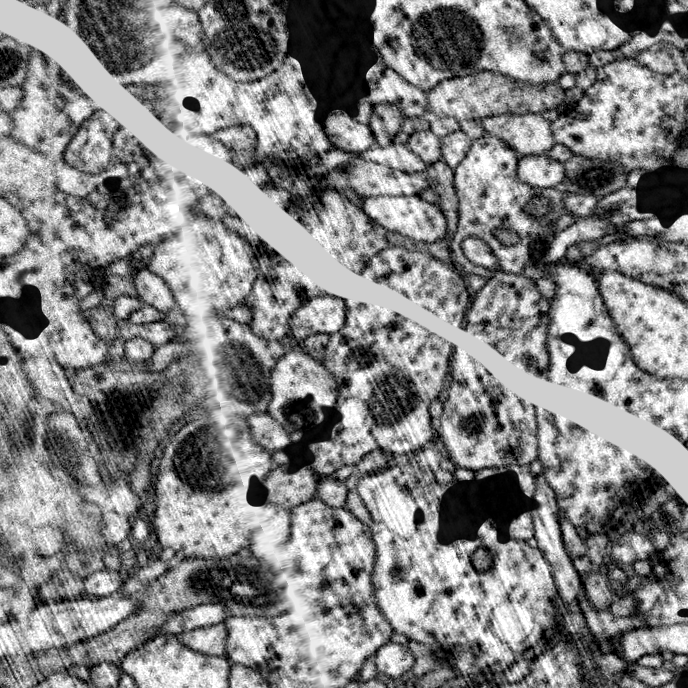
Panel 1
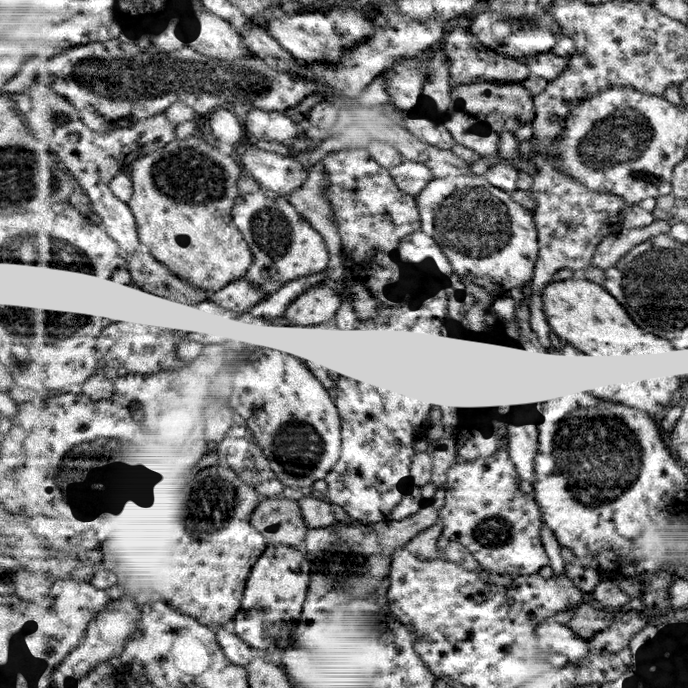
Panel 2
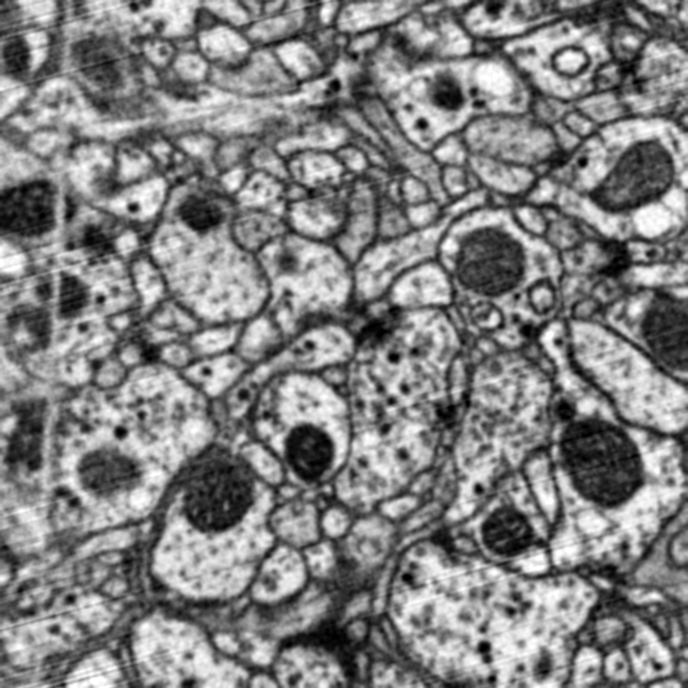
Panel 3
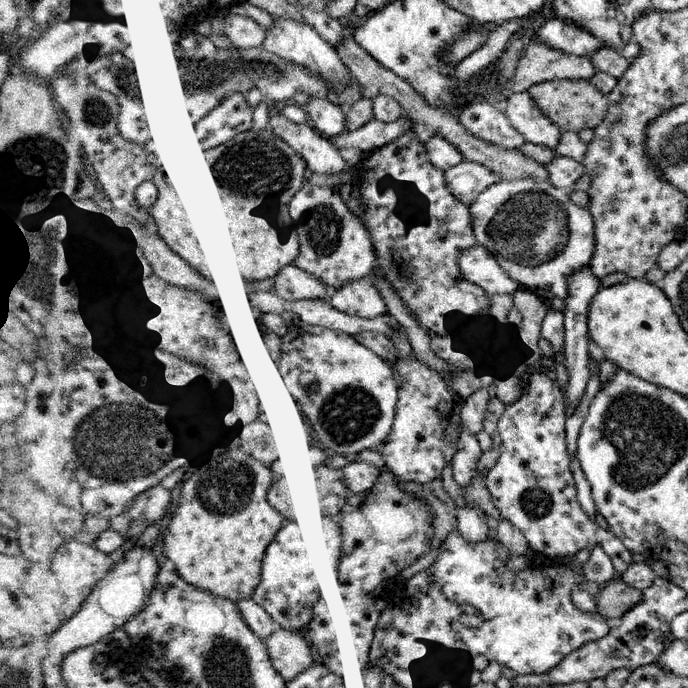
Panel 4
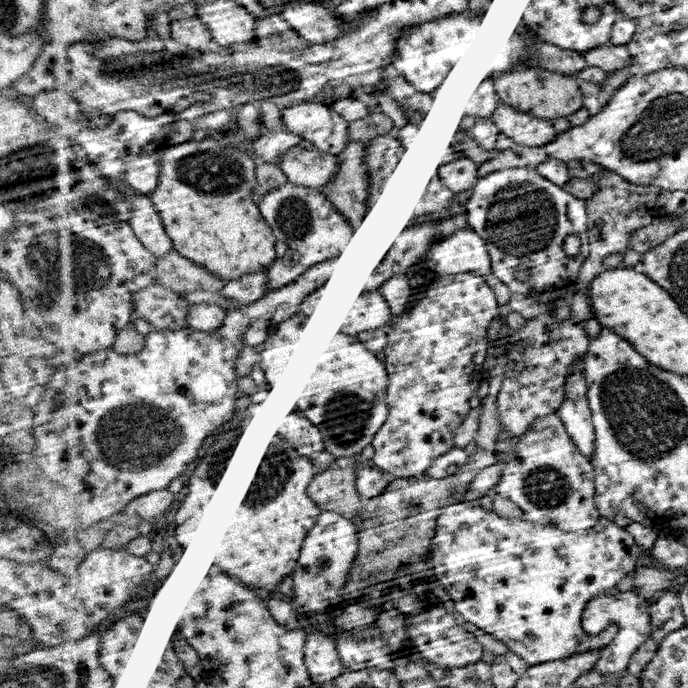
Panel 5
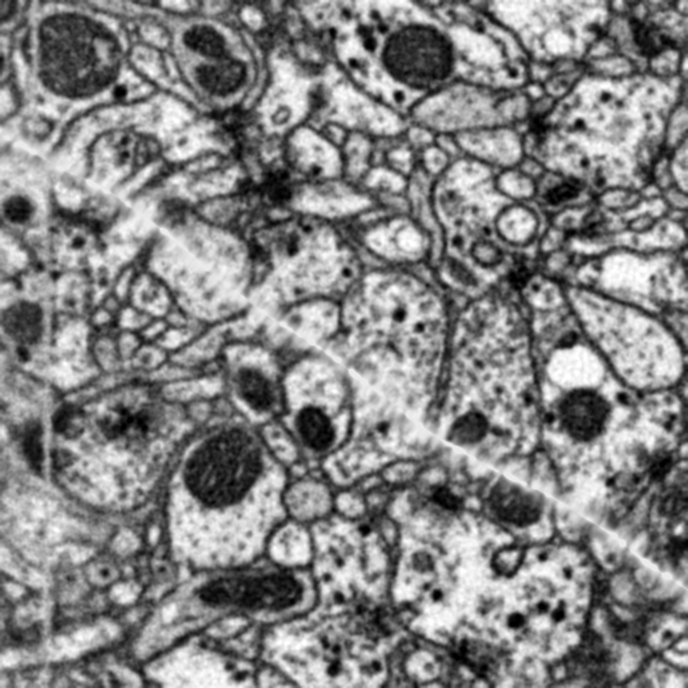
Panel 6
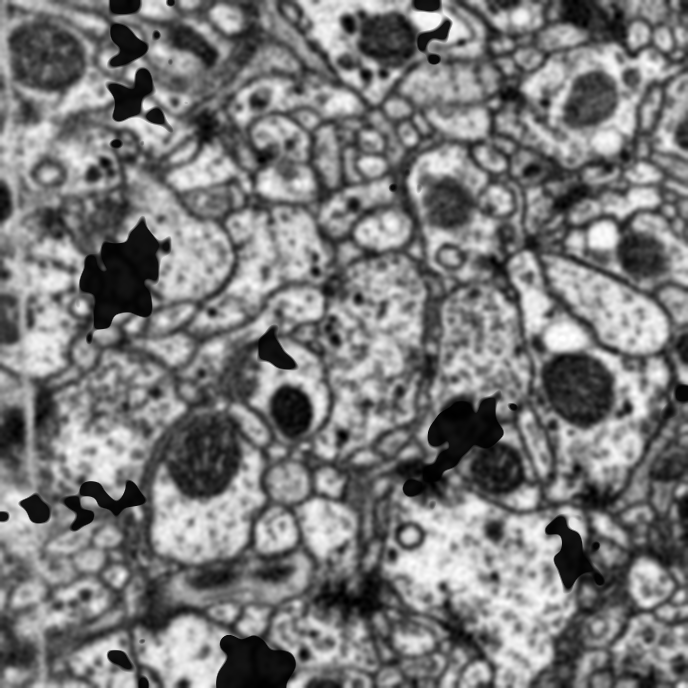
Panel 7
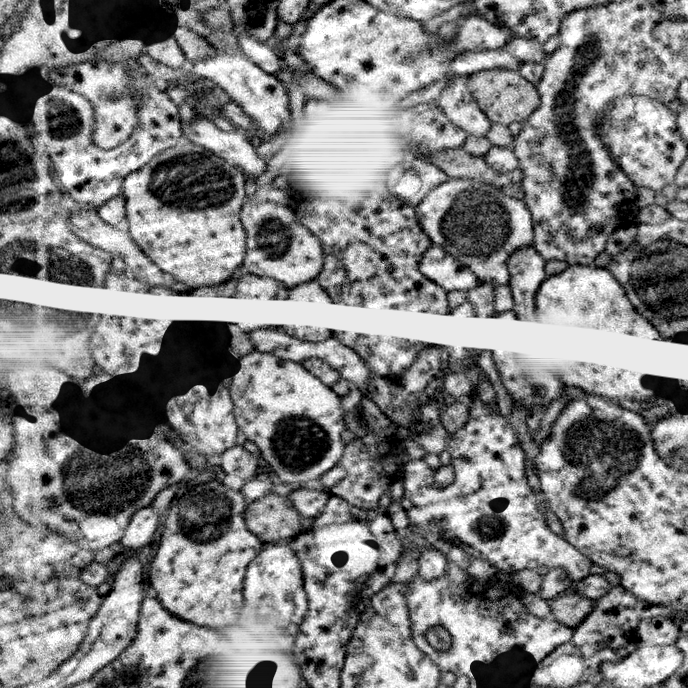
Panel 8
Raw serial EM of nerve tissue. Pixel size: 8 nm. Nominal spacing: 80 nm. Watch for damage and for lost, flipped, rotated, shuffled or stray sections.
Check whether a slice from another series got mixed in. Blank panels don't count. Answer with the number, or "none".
none

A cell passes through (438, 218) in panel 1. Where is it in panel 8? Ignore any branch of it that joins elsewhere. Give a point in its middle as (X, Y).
(438, 266)

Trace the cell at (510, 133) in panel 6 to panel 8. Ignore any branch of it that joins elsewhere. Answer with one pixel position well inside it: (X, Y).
(457, 101)

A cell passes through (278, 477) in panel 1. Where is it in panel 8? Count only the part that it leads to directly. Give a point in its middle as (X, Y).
(274, 519)

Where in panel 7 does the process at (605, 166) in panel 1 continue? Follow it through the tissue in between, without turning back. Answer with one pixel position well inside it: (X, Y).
(529, 169)

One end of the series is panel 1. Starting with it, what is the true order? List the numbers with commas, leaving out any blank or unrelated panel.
1, 6, 7, 3, 5, 2, 4, 8

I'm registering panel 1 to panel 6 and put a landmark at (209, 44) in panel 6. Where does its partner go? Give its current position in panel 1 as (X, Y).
(239, 13)

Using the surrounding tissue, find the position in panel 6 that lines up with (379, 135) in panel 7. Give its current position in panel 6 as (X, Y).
(402, 153)

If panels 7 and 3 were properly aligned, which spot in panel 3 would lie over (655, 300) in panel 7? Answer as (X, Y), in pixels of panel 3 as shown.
(685, 379)

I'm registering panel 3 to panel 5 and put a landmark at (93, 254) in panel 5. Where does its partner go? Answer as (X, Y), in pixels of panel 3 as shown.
(83, 288)

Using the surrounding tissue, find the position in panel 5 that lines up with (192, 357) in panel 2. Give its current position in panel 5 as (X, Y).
(220, 324)

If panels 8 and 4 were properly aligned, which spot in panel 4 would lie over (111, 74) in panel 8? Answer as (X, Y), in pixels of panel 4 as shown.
(183, 57)

